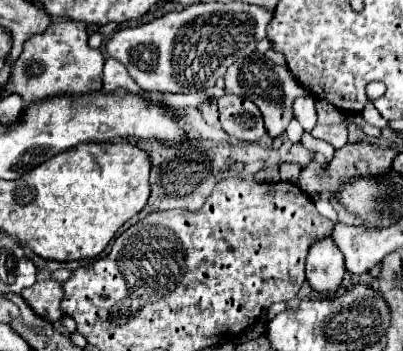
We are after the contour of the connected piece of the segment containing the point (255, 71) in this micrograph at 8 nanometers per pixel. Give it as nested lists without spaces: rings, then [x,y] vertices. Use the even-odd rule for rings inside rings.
[[[254,52],[254,54],[250,54],[250,58],[242,58],[242,60],[234,62],[226,70],[224,80],[226,80],[226,92],[252,100],[260,108],[264,126],[270,136],[284,134],[288,122],[292,120],[292,102],[298,96],[306,94],[306,90],[302,90],[302,86],[294,78],[294,74],[290,74],[288,66],[278,66],[260,52]]]

